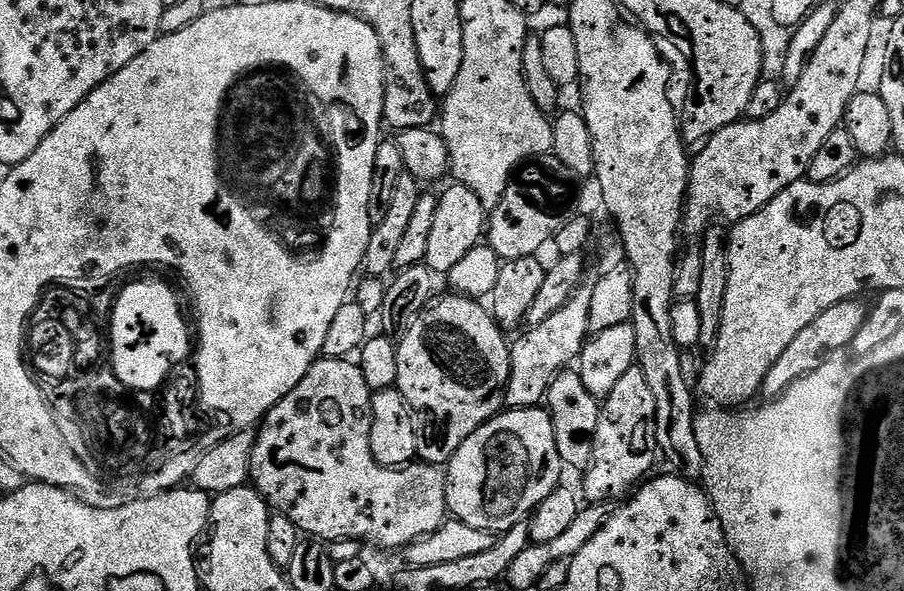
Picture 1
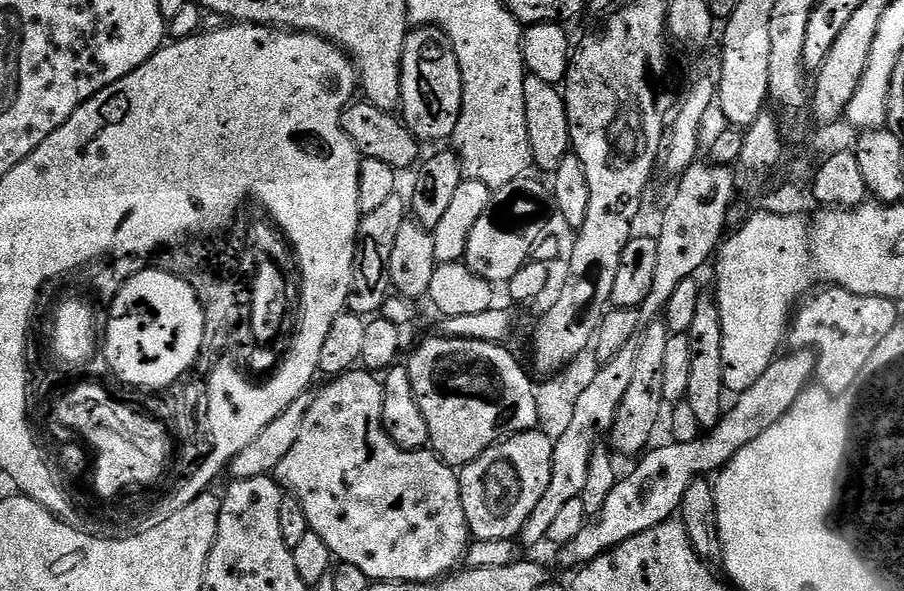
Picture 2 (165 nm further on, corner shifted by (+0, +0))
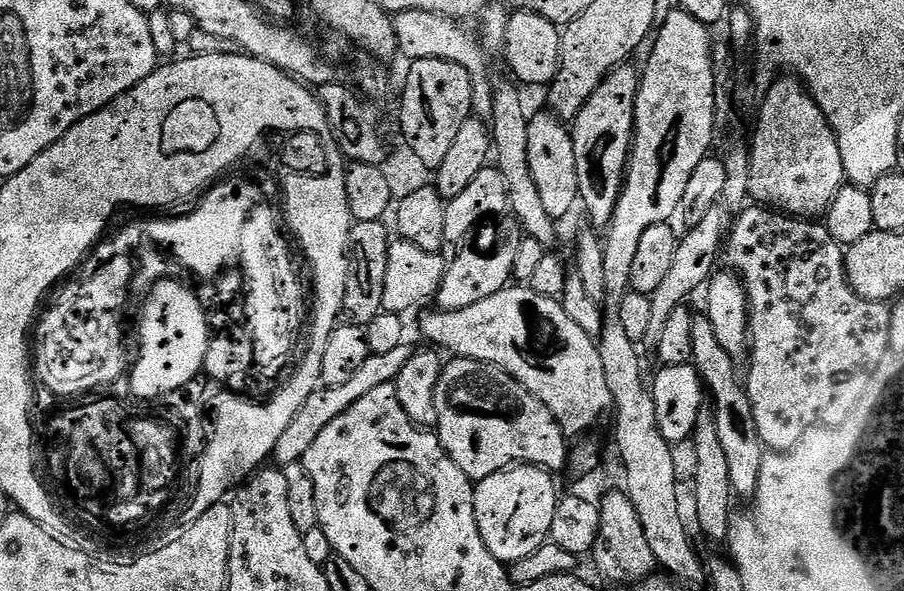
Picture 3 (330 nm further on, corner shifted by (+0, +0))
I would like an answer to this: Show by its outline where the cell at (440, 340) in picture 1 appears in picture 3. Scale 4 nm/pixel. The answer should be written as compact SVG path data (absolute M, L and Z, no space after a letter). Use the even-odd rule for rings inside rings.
M452 358L434 390L436 427L442 446L469 480L479 482L514 464L537 464L559 474L570 460L570 444L550 410L530 390L493 364Z

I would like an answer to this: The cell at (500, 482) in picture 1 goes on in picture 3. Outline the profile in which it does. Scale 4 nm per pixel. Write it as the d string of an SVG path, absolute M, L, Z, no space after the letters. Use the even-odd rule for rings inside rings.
M514 464L503 468L500 472L490 474L490 478L479 481L474 488L474 518L478 522L478 530L482 534L482 542L486 542L486 550L494 554L506 566L519 562L520 559L534 554L542 545L549 543L554 522L554 510L558 503L556 484L553 473L547 468L539 468L537 464Z

